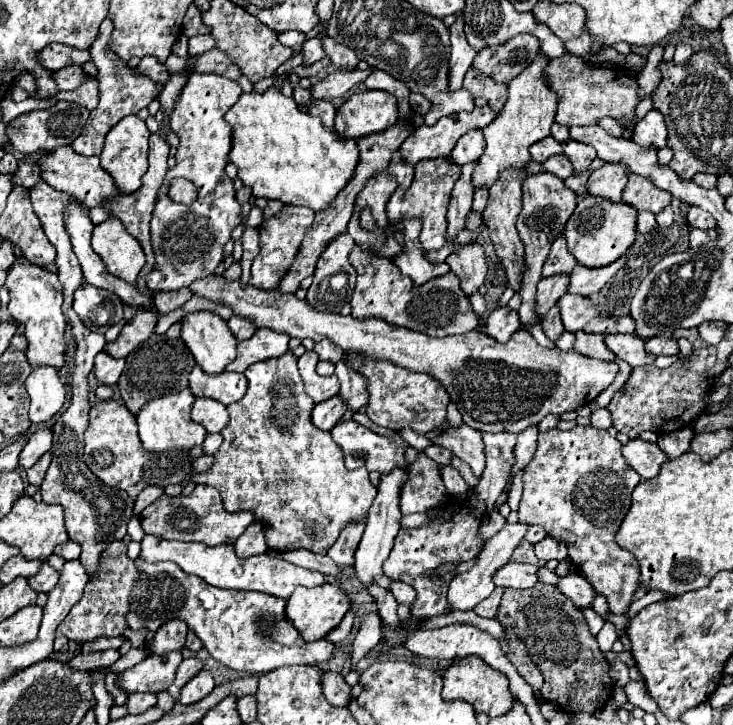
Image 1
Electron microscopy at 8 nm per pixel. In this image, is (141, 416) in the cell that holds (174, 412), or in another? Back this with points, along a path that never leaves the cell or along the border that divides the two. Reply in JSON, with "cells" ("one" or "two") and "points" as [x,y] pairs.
{"cells":"one","points":[[149,413]]}

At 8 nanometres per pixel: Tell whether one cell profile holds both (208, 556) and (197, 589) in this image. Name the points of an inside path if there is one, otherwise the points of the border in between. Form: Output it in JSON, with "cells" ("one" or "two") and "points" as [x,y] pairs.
{"cells":"two","points":[[165,562],[179,565],[180,569],[183,569],[190,575],[200,577],[208,585],[222,589],[239,590]]}

